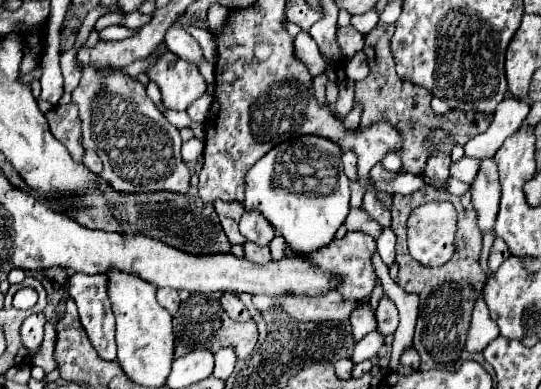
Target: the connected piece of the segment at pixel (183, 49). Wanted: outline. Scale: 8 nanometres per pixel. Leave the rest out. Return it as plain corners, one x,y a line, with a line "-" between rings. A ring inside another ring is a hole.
174,23
174,25
166,31
164,43
166,43
166,47
168,47
172,53
184,57
186,61
198,63
198,61
202,59
202,49
200,49
200,45
196,43
196,39
194,39
180,23

